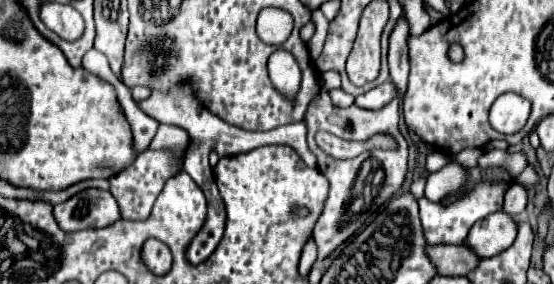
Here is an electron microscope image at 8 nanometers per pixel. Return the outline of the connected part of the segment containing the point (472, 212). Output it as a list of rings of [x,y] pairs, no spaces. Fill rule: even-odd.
[[[482,182],[474,186],[472,192],[460,196],[454,204],[448,204],[448,206],[444,206],[442,202],[430,202],[426,198],[420,198],[420,220],[422,220],[426,242],[428,244],[462,244],[474,222],[486,218],[492,212],[502,210],[502,198],[506,188],[508,188],[506,184]]]

